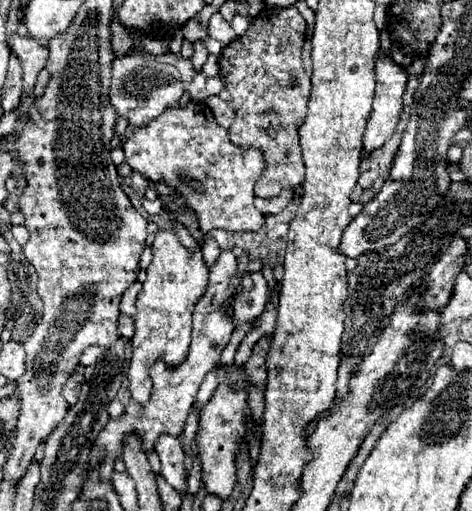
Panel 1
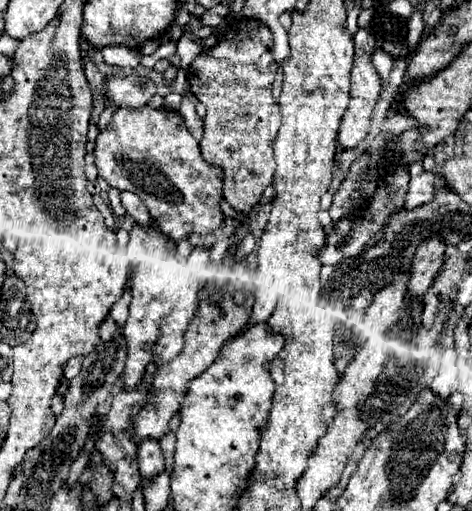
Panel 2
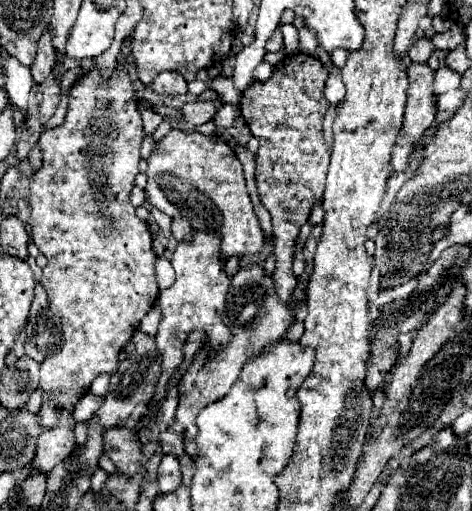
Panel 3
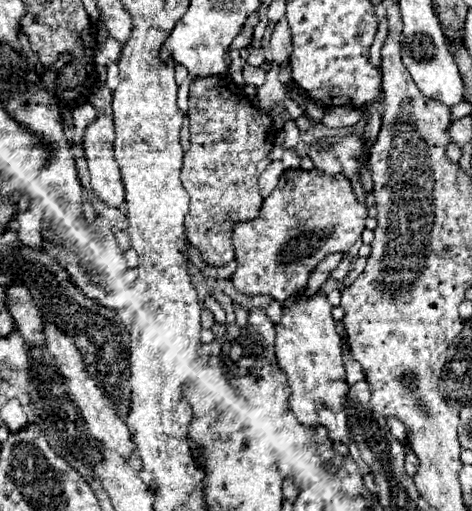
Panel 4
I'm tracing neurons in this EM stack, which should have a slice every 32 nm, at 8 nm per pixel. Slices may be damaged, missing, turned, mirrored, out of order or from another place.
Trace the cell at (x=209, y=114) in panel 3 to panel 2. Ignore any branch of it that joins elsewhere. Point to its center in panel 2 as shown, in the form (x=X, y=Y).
(x=127, y=92)

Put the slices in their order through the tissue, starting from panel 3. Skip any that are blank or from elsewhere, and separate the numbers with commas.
3, 2, 4, 1

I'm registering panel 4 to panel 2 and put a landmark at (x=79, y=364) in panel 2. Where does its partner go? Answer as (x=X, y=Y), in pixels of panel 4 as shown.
(x=390, y=426)

